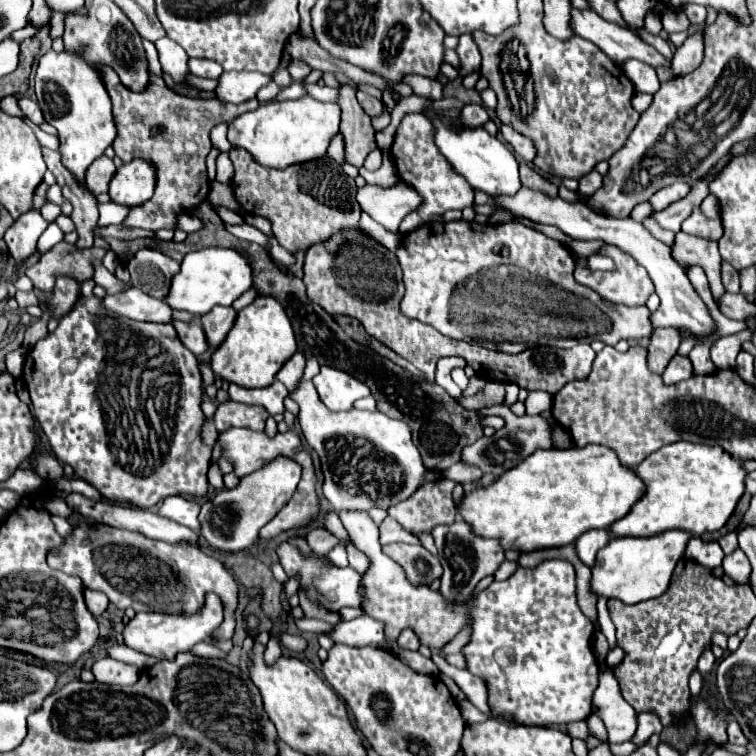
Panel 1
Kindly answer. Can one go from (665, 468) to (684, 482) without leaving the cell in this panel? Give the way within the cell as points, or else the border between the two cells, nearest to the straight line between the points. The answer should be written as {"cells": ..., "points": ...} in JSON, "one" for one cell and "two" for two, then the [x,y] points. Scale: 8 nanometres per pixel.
{"cells":"one","points":[[677,472]]}

